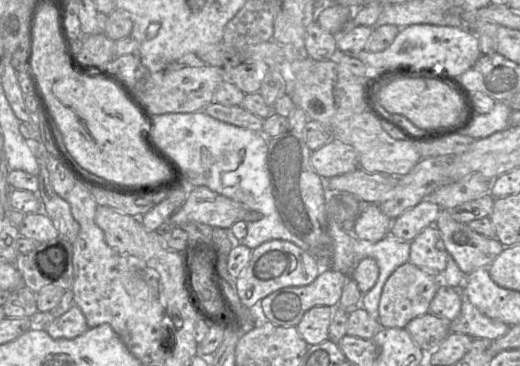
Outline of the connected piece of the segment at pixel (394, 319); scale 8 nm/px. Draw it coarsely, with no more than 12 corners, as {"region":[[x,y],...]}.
{"region":[[409,261],[387,279],[381,328],[429,313],[440,277]]}

